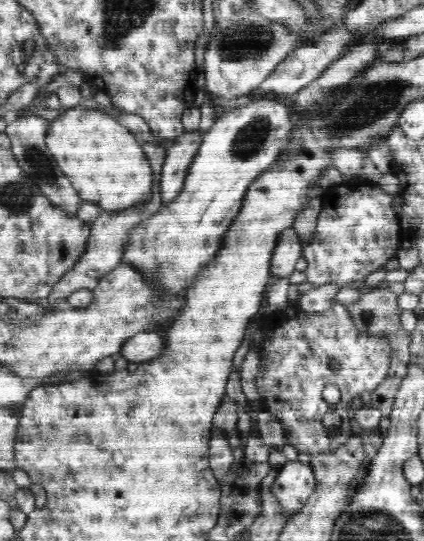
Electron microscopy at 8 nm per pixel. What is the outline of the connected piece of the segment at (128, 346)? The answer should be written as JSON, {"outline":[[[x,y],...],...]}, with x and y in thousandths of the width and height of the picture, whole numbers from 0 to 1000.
{"outline":[[[337,612],[321,616],[288,638],[278,658],[290,658],[302,669],[344,669],[373,662],[399,636],[373,612]]]}

